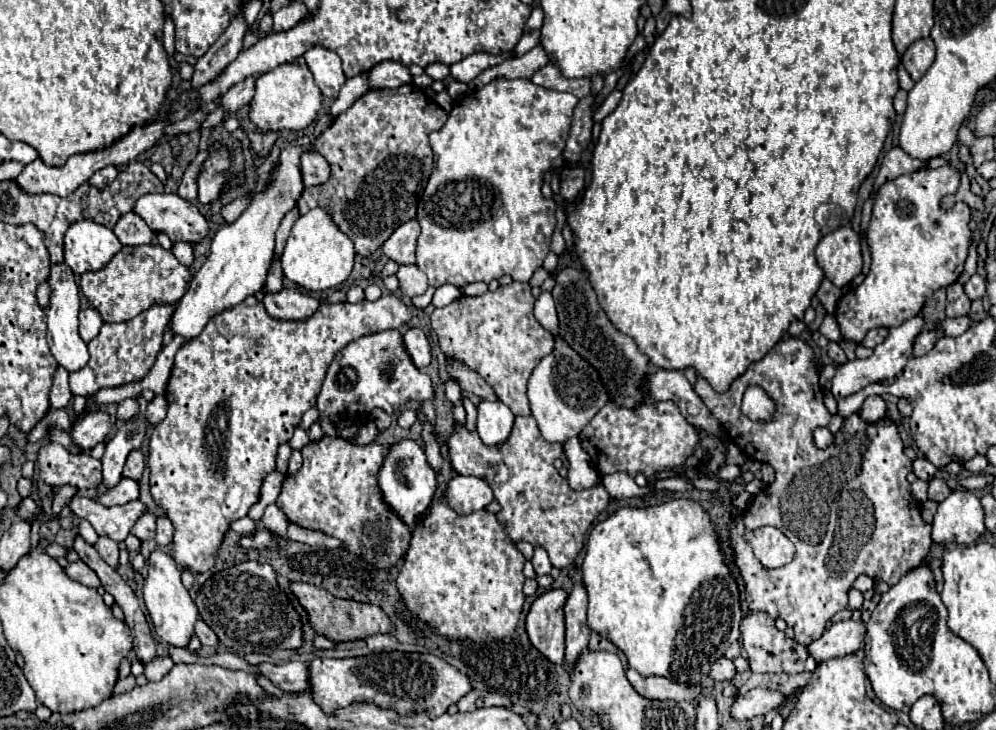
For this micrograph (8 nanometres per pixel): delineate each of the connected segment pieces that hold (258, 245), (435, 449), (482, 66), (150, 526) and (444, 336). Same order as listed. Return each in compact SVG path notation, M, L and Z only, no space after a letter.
M304 136L288 144L288 148L280 154L280 166L276 170L274 182L264 192L254 194L250 206L234 224L224 224L216 232L206 262L194 274L186 294L176 304L174 316L170 320L172 334L184 336L186 340L196 338L212 316L234 308L246 296L252 296L264 288L266 274L274 256L274 234L280 226L280 220L288 210L292 210L304 188L302 174L298 172L298 156L306 152L306 148L312 150L312 142L312 136Z
M424 422L424 430L422 430L422 438L426 440L426 456L428 456L428 464L434 468L434 470L440 470L440 466L442 466L442 454L440 454L440 446L438 446L438 442L436 442L436 434L432 432L432 428L430 428L430 424L428 422Z
M476 52L472 56L466 56L464 60L456 62L450 66L450 76L458 82L470 82L474 80L480 72L484 72L486 68L492 68L496 64L502 64L504 60L508 60L510 54L498 54L498 56L490 56L486 52Z
M144 512L144 514L136 520L136 524L134 524L134 528L132 528L132 534L138 536L140 540L150 540L150 538L154 538L154 536L156 536L156 516L150 514L150 512Z
M512 282L500 286L496 292L488 290L482 296L460 296L452 304L436 308L430 314L442 352L476 370L516 416L530 414L526 380L530 378L534 364L538 364L546 352L554 350L554 336L536 322L532 308L534 296L530 294L530 284Z

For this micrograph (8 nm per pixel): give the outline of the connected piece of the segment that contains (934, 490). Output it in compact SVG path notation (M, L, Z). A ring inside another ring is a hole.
M932 478L930 480L930 488L928 488L928 500L934 500L934 502L942 502L944 498L948 498L948 494L950 494L952 490L946 486L946 482L942 480L942 478Z

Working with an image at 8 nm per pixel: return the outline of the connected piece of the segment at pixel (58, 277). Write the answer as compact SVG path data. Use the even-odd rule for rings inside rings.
M66 262L62 264L50 264L50 276L48 284L52 288L50 294L50 306L46 310L46 324L48 324L48 344L50 350L60 366L64 366L68 372L76 372L78 368L84 368L88 364L88 348L86 342L78 336L78 312L80 312L80 296L78 296L78 284L74 278L74 272Z

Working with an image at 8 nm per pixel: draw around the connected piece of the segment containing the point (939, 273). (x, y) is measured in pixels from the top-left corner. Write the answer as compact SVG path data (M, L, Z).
M940 166L936 170L922 168L912 174L902 174L880 188L880 192L876 194L872 218L866 230L868 246L872 252L870 272L866 274L864 282L858 288L844 294L840 298L840 304L836 306L836 320L846 340L860 344L870 328L878 328L878 326L892 328L902 324L904 320L916 316L922 310L924 302L938 288L950 286L958 280L968 256L970 242L972 242L972 236L970 236L972 232L968 228L970 208L964 202L954 204L954 208L948 212L940 208L940 198L946 194L956 194L958 186L960 186L960 174L950 166Z

